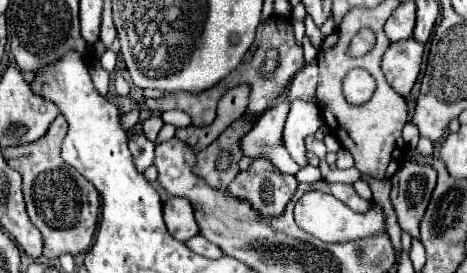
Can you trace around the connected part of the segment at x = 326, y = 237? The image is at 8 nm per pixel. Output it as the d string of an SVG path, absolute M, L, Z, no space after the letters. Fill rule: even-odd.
M309 191L297 201L295 221L303 231L315 235L321 241L331 241L331 243L347 243L347 241L357 241L357 239L387 233L385 213L375 201L371 201L371 209L367 213L355 213L334 196L321 191Z

